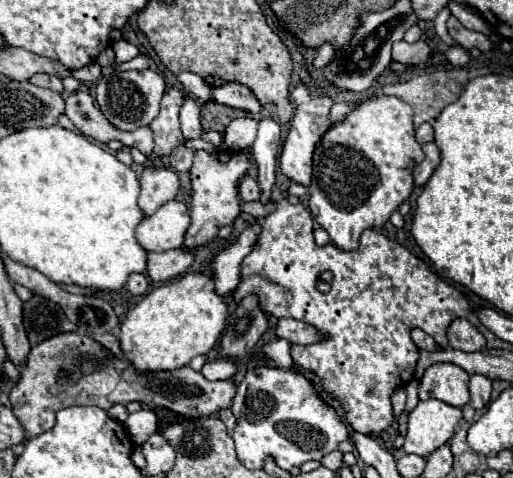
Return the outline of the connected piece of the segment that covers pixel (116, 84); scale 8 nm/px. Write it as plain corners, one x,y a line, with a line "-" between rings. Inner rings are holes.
117,70
97,82
97,104
107,120
119,130
137,130
149,126
159,114
159,102
165,94
165,80
155,70

